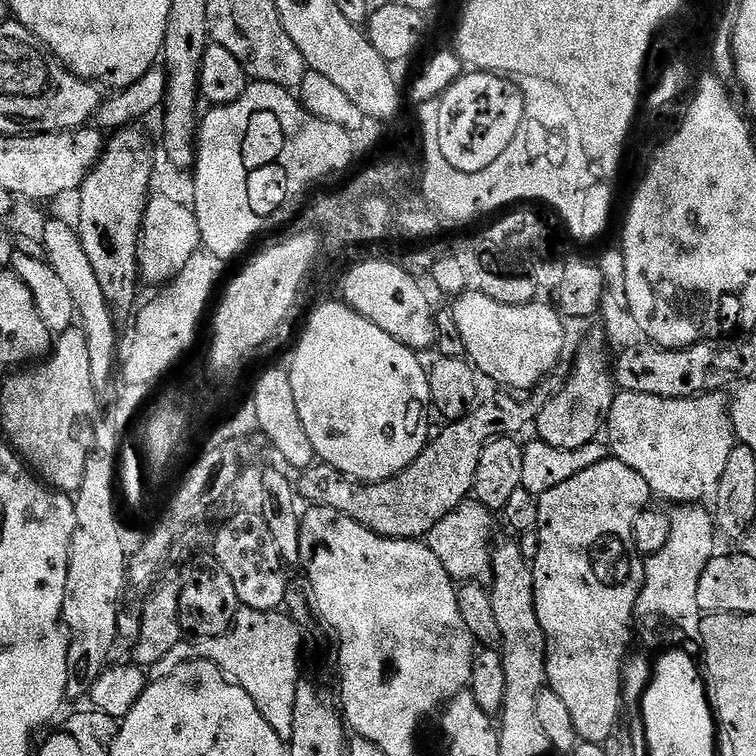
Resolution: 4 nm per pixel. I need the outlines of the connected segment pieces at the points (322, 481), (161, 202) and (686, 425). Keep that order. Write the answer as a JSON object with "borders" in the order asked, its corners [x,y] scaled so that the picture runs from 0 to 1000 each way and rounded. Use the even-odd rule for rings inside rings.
{"borders":[[[[741,489],[726,492],[702,515],[697,526],[661,521],[667,524],[636,528],[619,549],[597,557],[587,563],[593,566],[585,567],[578,577],[575,573],[550,610],[513,635],[467,635],[435,614],[418,611],[413,618],[401,620],[393,628],[397,631],[390,631],[392,655],[398,663],[409,661],[406,665],[419,672],[447,675],[503,709],[517,709],[520,714],[556,714],[565,710],[582,687],[620,660],[640,591],[657,579],[681,578],[688,574],[683,571],[690,570],[697,561],[708,562],[713,545],[745,516],[747,499],[747,493],[741,493]]],[[[202,258],[193,272],[185,313],[184,366],[193,377],[212,381],[239,360],[246,347],[263,332],[267,313],[262,304],[258,279],[224,262]]],[[[821,517],[806,545],[802,578],[810,591],[808,602],[833,622],[854,635],[854,643],[864,657],[890,661],[890,668],[926,667],[946,655],[955,622],[960,619],[966,595],[971,590],[971,573],[962,528],[950,519],[889,528],[886,525],[856,524],[852,520]]]]}

